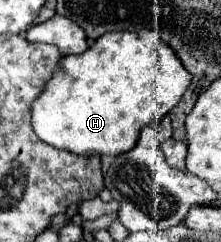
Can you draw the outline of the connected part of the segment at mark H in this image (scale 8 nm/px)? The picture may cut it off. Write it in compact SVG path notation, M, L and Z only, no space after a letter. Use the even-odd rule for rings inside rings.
M143 29L139 33L117 31L101 35L87 51L61 59L49 81L31 105L33 131L39 139L77 155L121 155L135 147L143 127L157 123L181 101L181 95L191 83L191 75L155 31Z

